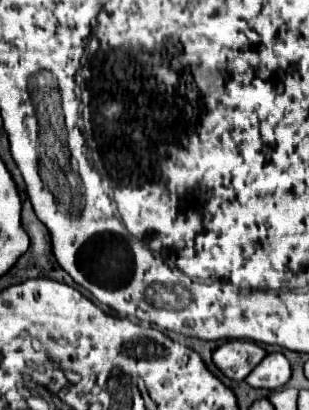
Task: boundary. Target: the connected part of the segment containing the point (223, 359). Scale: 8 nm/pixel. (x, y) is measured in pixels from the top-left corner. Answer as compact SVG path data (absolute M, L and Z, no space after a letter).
M231 340L213 352L213 364L231 380L243 380L253 366L265 358L265 350L255 342Z

